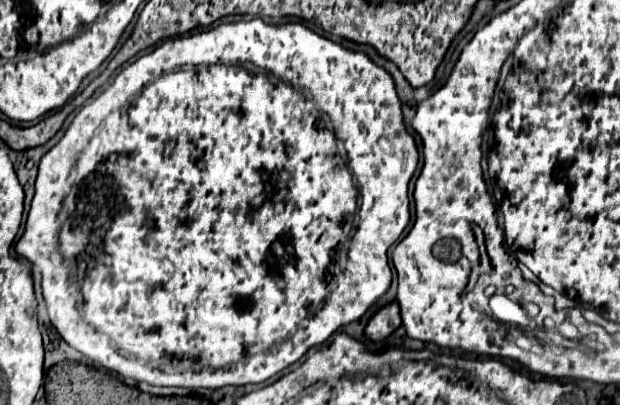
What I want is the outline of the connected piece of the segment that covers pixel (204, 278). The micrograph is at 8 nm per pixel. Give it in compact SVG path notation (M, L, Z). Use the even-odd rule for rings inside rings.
M261 18L224 23L190 37L164 41L160 47L122 69L114 83L106 87L98 99L78 111L64 137L40 161L36 195L30 205L24 235L16 243L16 255L28 259L40 269L42 295L52 327L70 347L100 367L114 371L120 377L146 381L160 387L218 389L224 385L262 383L296 363L310 347L322 345L340 327L358 321L380 297L386 295L392 285L388 249L398 241L410 223L408 183L418 167L418 161L420 153L414 137L406 131L394 79L366 53L346 49L340 43L316 35L300 23L268 25ZM356 214L360 219L352 219ZM280 229L292 229L292 241L284 241L284 249L280 249L282 243L278 241ZM335 263L340 267L337 275L334 275Z

